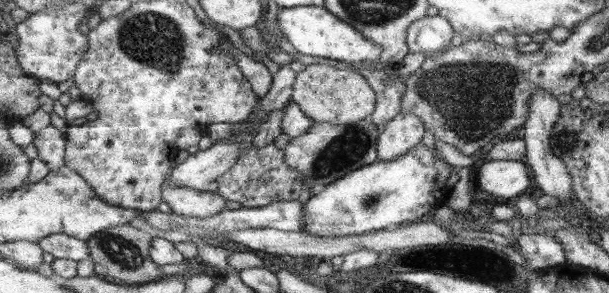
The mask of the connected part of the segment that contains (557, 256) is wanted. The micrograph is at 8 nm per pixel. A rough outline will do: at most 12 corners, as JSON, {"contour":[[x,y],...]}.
{"contour":[[553,234],[516,240],[528,272],[568,261]]}

